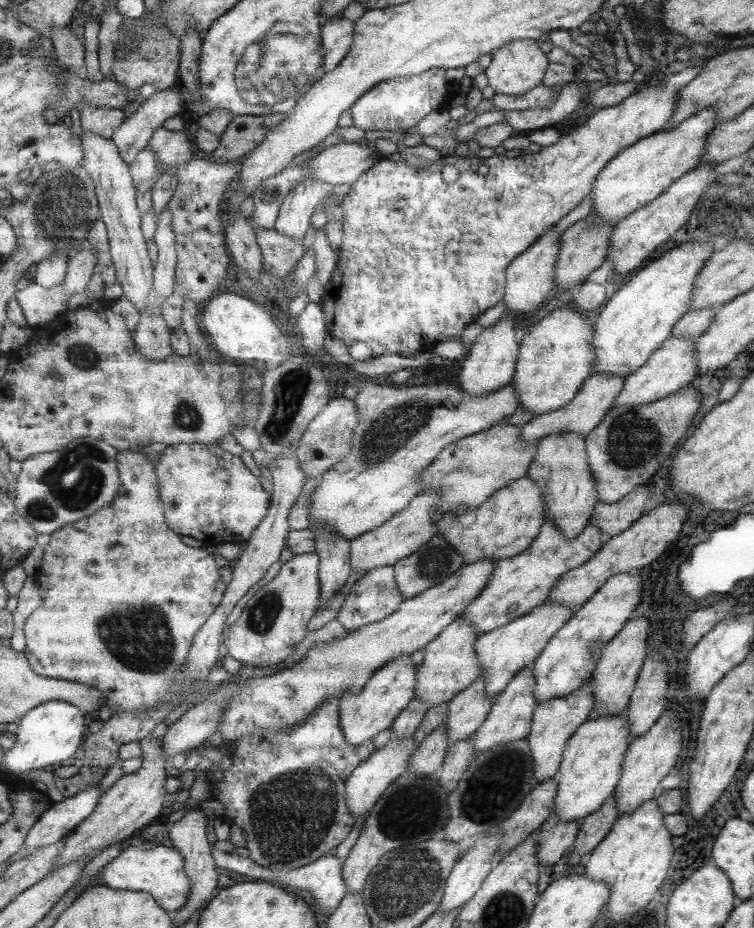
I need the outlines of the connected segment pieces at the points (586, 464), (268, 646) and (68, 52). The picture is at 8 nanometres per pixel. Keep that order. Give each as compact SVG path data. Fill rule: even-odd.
M558 432L542 438L539 452L527 476L539 484L547 503L547 522L554 522L568 536L576 538L589 524L596 504L599 504L599 484L596 483L587 454L587 438L584 434Z
M316 552L295 555L282 565L274 580L248 600L240 618L225 630L222 637L228 648L227 654L238 662L258 668L286 660L306 636L321 598L319 556Z
M70 26L56 28L53 40L60 58L59 62L75 74L84 76L86 72L86 46L84 40L78 38Z

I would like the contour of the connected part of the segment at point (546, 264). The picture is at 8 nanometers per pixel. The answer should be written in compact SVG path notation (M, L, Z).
M556 226L544 233L534 245L526 252L508 265L507 270L507 292L504 293L504 304L506 311L510 314L523 314L535 312L543 302L552 298L555 290L556 268L559 266L559 256L561 252L560 241L563 235L556 231Z

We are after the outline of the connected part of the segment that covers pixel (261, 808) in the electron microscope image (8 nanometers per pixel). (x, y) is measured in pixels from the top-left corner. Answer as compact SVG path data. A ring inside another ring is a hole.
M338 697L328 699L328 702L323 702L310 716L292 728L268 732L264 736L255 733L252 737L238 738L237 746L231 752L230 768L225 769L223 780L215 785L218 787L218 797L214 799L226 810L226 814L217 820L236 824L246 832L249 858L260 866L280 871L318 861L348 837L356 823L348 807L347 778L360 762L366 761L376 750L372 740L358 746L348 742L341 726L339 704ZM245 786L255 793L244 794Z

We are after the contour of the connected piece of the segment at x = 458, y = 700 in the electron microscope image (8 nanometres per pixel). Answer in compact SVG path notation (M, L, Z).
M483 677L479 681L468 686L462 693L456 694L448 706L446 732L448 732L448 744L466 740L484 724L488 713L495 704L495 699L488 699L486 694L487 684Z

